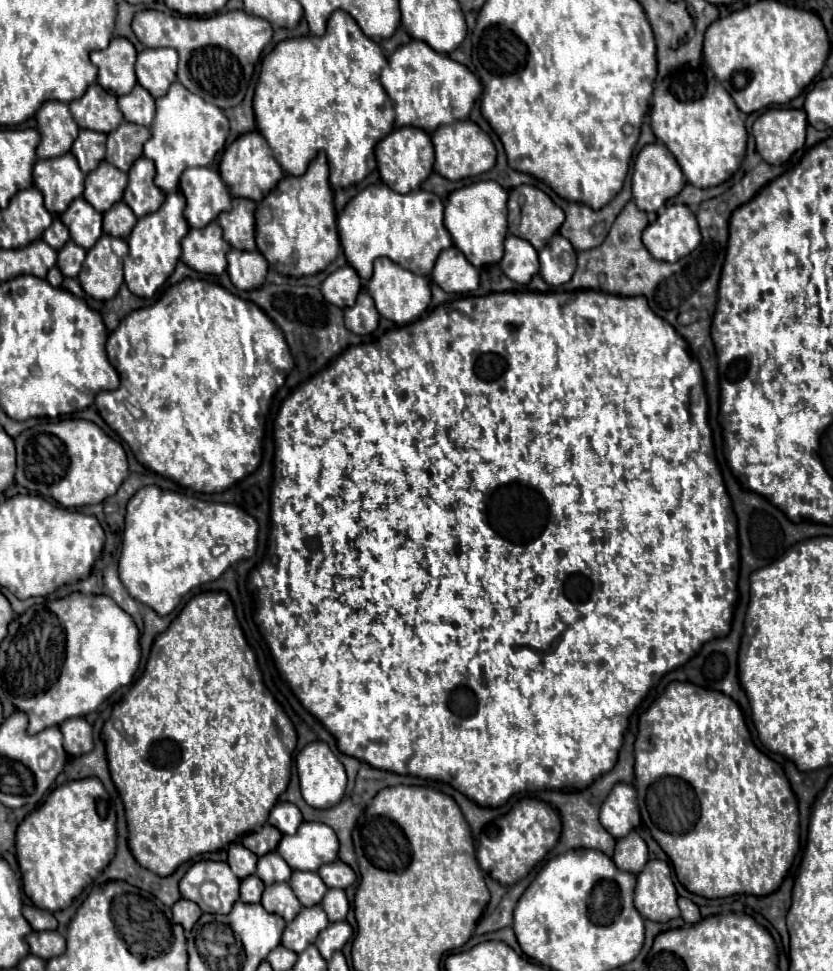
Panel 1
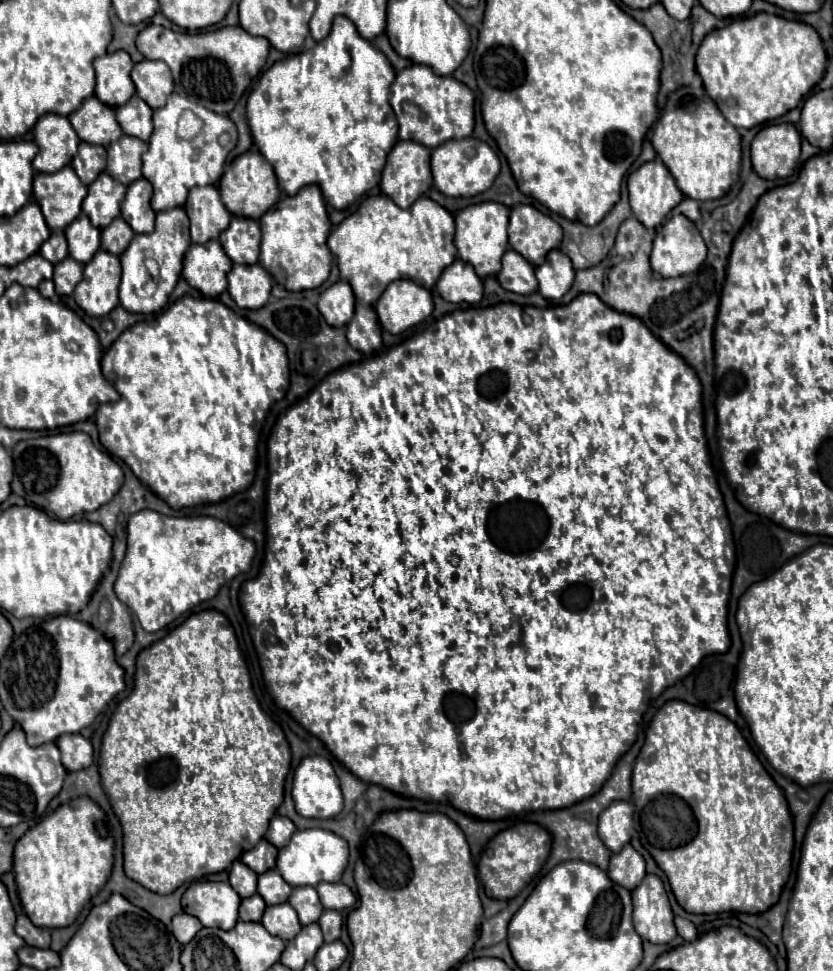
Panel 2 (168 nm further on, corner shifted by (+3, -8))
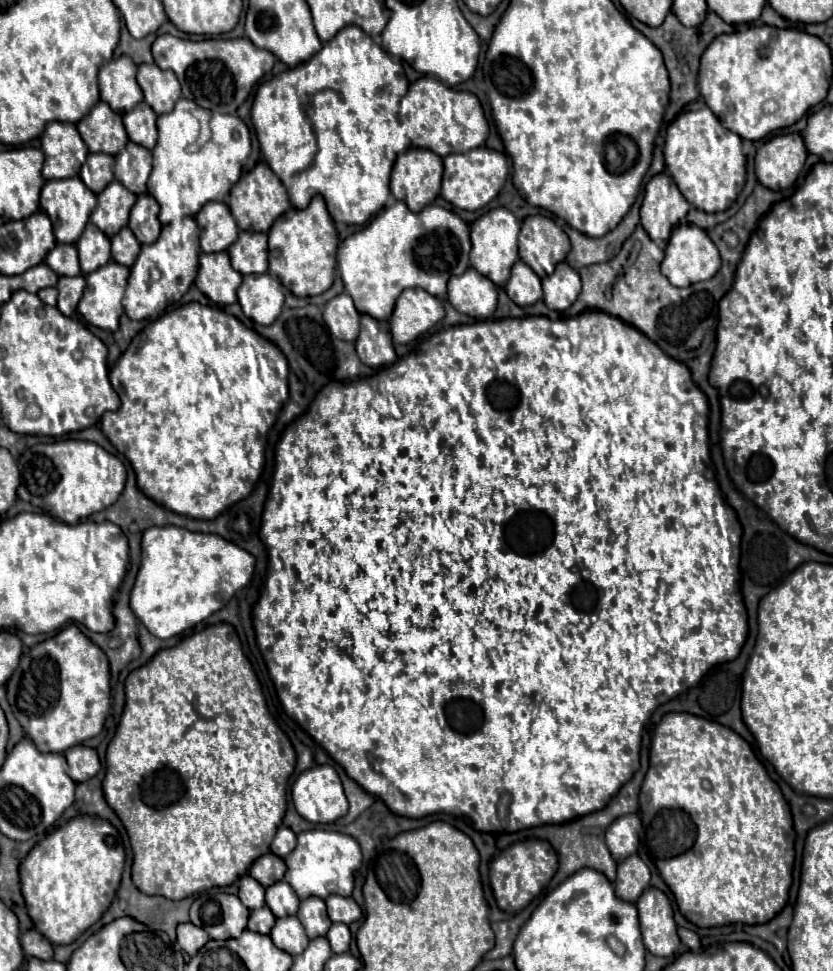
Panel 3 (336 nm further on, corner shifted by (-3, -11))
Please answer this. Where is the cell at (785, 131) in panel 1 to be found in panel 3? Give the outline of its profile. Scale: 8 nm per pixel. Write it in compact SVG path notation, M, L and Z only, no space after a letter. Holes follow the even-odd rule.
M778 134L756 152L758 182L770 190L790 188L804 168L808 150L800 134Z

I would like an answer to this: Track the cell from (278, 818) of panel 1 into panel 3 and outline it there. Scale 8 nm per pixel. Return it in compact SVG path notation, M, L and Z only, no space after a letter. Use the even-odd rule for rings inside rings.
M280 826L276 836L274 836L274 842L272 842L272 852L280 858L284 858L286 854L290 854L294 850L294 844L296 844L296 834L288 828L288 826Z

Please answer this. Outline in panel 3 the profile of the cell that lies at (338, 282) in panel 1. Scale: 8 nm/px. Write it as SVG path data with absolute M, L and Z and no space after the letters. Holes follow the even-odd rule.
M342 292L324 306L324 320L330 332L340 340L354 342L360 332L360 314L350 298L350 294Z

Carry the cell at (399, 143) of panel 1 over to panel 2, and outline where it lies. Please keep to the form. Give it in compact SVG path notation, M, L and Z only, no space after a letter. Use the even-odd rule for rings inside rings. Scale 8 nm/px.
M398 141L388 153L380 187L396 205L408 209L432 185L430 149L416 141Z

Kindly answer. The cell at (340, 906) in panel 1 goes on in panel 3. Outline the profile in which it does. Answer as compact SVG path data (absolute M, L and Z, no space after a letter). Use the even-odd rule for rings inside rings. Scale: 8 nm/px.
M332 924L326 938L332 946L332 952L336 952L336 954L346 952L350 946L350 930L346 924Z

